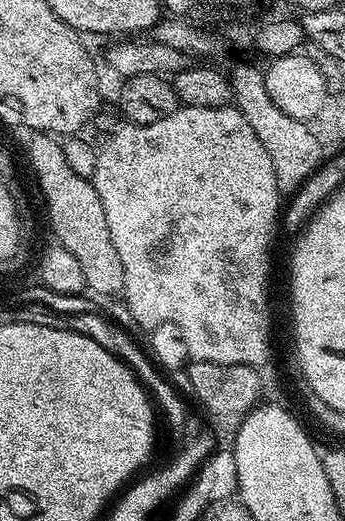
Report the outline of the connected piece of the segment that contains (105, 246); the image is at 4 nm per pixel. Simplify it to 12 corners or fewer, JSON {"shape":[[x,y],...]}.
{"shape":[[37,134],[29,168],[51,194],[53,224],[86,289],[124,293],[123,262],[92,179],[62,141]]}

